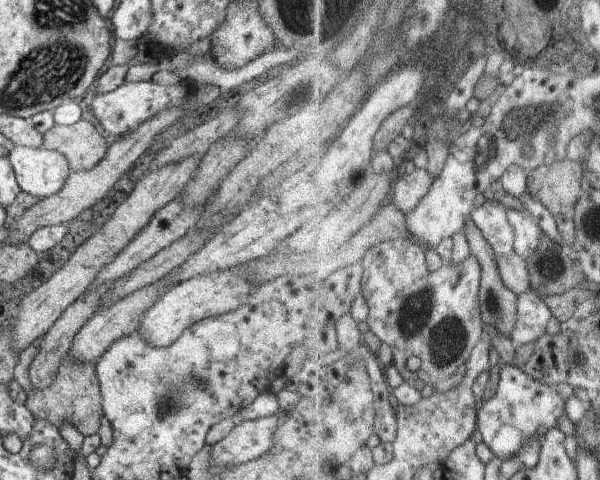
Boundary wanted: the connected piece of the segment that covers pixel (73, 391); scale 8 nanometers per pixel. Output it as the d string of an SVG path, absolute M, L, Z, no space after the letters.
M69 350L67 356L63 358L51 385L29 395L25 405L32 416L46 419L48 423L57 427L64 421L68 421L84 437L94 434L100 428L99 420L103 416L102 395L96 376L95 363L90 361L81 363L70 356Z

